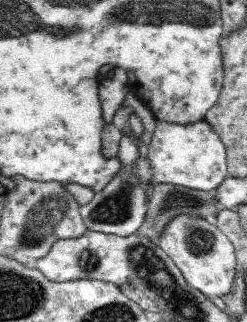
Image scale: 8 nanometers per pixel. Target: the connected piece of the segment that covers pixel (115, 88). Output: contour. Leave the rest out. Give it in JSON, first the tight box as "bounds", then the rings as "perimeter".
{"bounds":[98,68,127,124],"perimeter":[[[116,68],[112,77],[106,76],[100,82],[98,91],[106,124],[112,122],[113,114],[125,102],[127,80],[127,72]]]}

